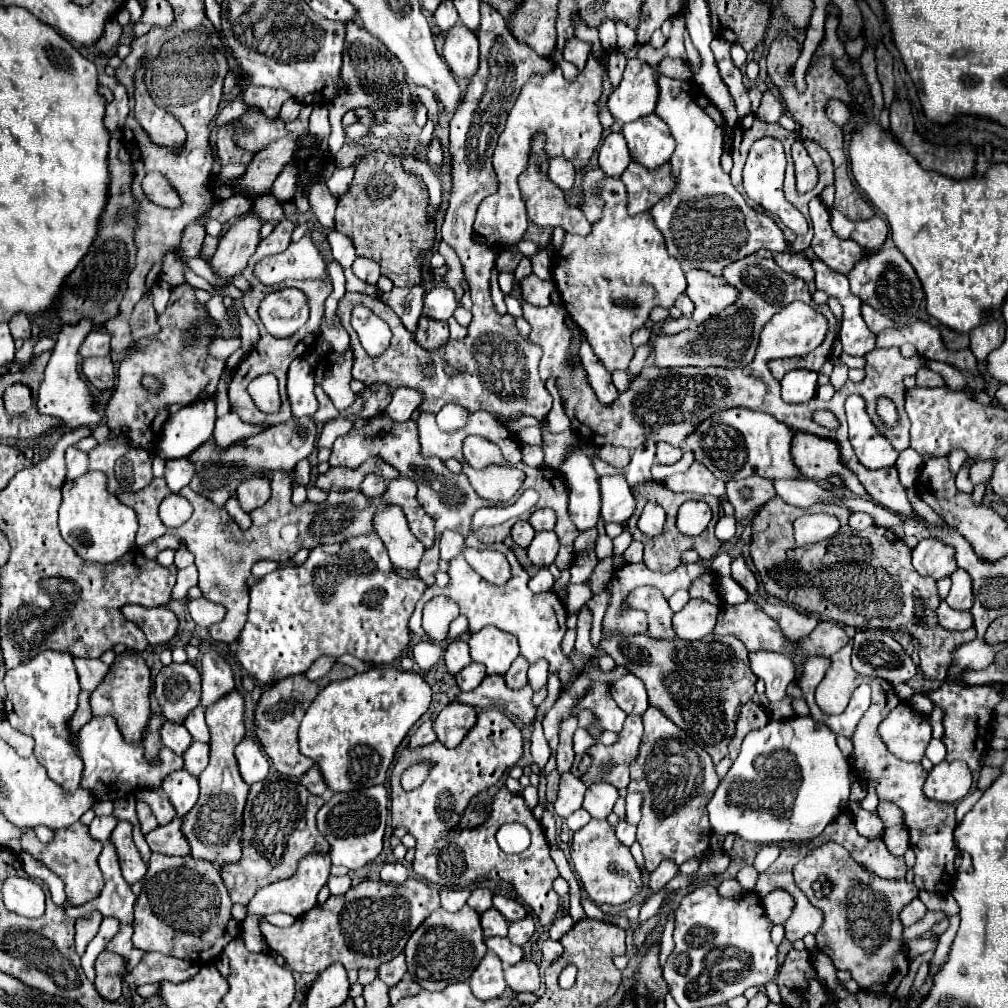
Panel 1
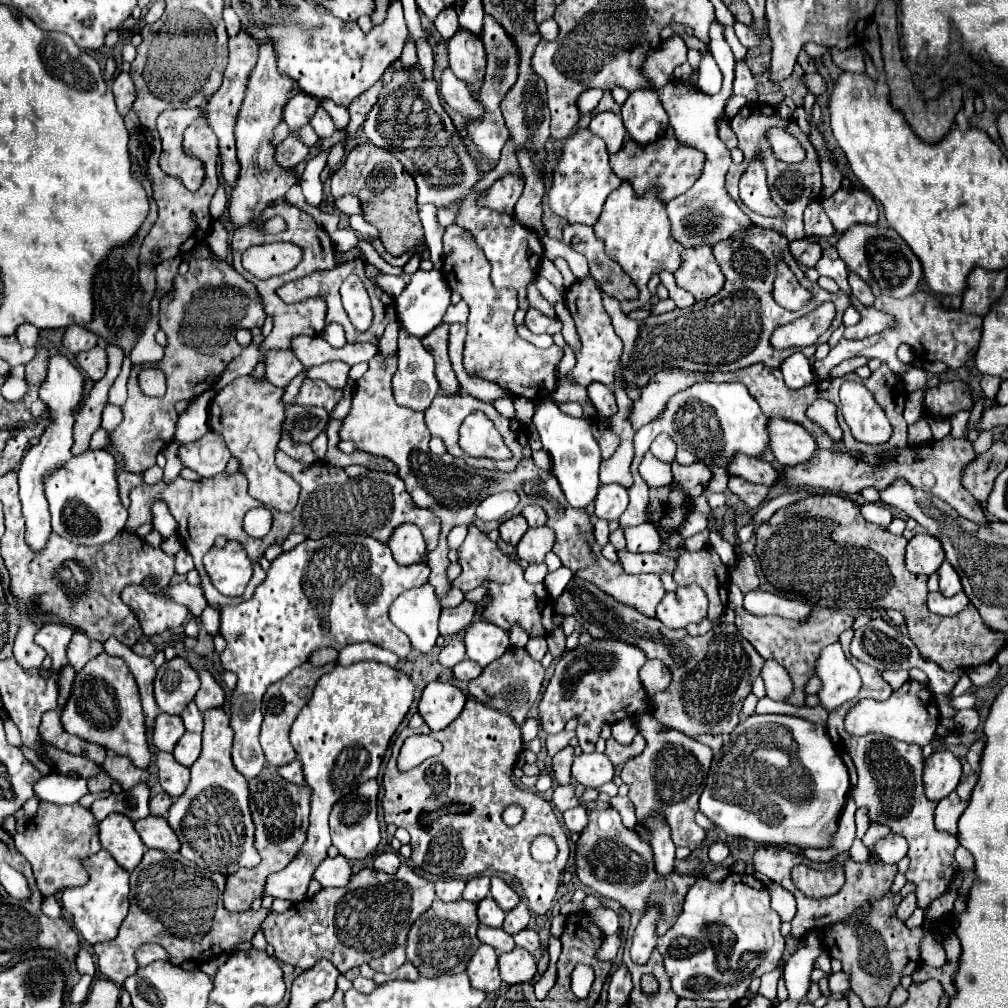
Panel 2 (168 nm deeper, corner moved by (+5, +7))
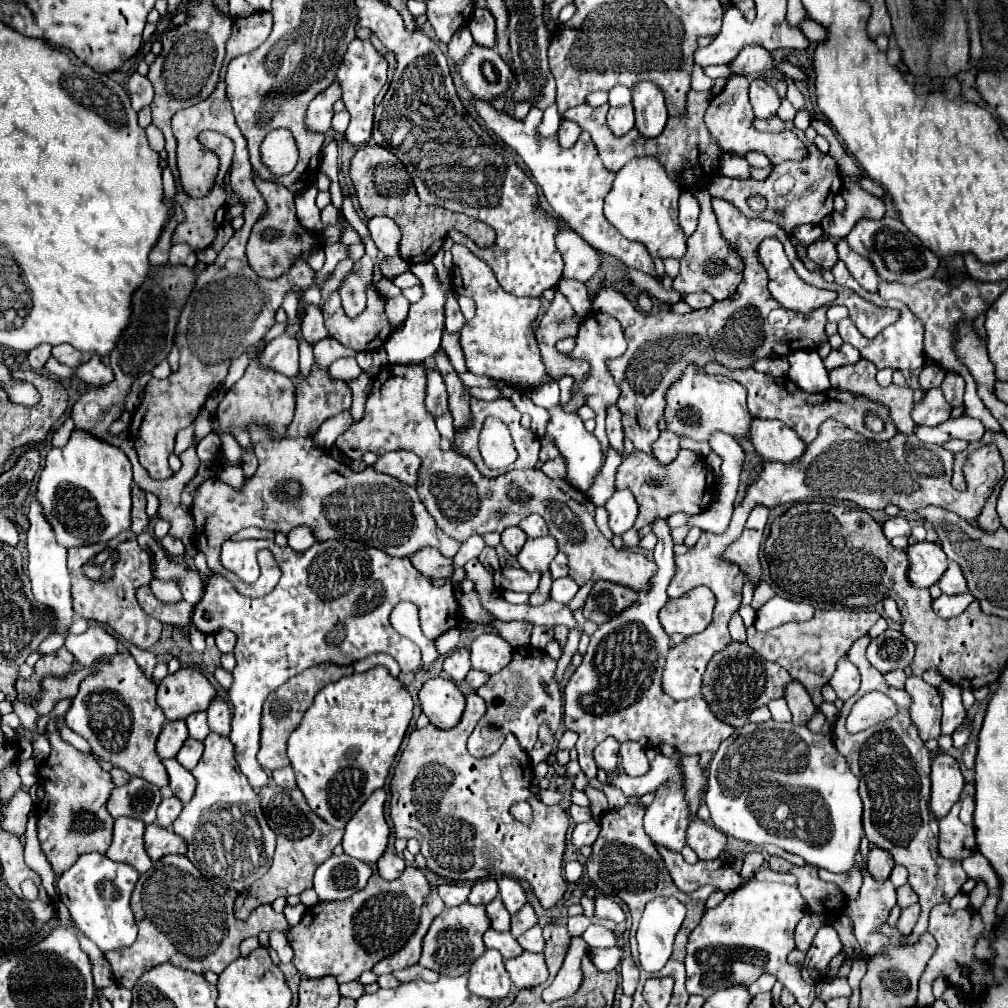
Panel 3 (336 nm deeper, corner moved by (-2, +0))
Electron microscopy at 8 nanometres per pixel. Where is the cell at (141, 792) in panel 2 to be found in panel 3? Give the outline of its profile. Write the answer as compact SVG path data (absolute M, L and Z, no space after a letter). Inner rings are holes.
M133 777L127 785L113 789L107 811L113 819L125 815L133 819L141 819L143 823L155 823L155 811L161 803L159 787L153 783L147 783L145 779Z

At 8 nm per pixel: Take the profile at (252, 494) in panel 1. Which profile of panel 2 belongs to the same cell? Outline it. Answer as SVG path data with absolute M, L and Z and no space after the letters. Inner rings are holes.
M252 376L236 378L212 398L210 430L220 434L232 456L240 460L240 470L248 478L248 494L262 502L266 508L276 508L278 512L292 512L298 502L300 486L274 462L284 422L282 396L284 388L276 388L268 380L256 380Z

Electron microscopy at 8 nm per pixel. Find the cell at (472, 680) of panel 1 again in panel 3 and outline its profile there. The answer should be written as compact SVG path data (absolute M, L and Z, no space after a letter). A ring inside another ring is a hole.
M471 669L465 677L465 681L471 685L471 689L479 689L483 683L487 683L487 679L489 679L489 675L483 671L477 671L477 669Z

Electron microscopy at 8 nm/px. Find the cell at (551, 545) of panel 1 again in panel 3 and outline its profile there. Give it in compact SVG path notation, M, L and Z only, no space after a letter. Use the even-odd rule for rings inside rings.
M545 535L545 537L527 539L527 543L517 555L517 561L525 571L545 573L555 555L557 555L557 541L551 535Z

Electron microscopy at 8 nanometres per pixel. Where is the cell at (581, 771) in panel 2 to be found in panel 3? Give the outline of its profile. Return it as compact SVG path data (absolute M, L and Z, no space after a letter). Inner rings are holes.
M605 739L603 743L599 743L599 747L595 749L595 763L611 777L619 763L619 743L615 739Z

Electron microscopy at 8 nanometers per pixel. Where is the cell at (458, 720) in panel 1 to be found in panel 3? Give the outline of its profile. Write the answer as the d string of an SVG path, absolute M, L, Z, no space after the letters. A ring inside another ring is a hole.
M441 677L429 679L421 687L419 701L421 701L423 713L439 729L453 729L465 711L463 693L451 681Z

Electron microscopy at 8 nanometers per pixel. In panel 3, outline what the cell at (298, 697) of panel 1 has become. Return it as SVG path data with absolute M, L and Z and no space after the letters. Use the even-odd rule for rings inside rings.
M323 663L323 665L315 665L295 677L291 677L283 687L279 687L277 691L273 691L263 705L263 719L261 719L261 749L257 753L257 761L263 769L267 771L275 771L281 767L287 767L291 761L287 759L287 739L289 735L299 727L303 713L309 709L309 705L313 703L313 697L319 693L319 689L323 689L325 685L329 685L331 681L337 681L345 675L351 675L353 667L339 667L333 663Z

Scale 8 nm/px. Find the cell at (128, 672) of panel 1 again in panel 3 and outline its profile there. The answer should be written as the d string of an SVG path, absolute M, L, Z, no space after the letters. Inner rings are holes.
M129 653L111 655L99 663L95 673L81 681L79 693L65 713L65 725L89 741L97 757L111 761L133 777L163 787L167 785L167 773L155 751L155 743L167 719L155 703L155 693L157 683L143 679L143 673Z

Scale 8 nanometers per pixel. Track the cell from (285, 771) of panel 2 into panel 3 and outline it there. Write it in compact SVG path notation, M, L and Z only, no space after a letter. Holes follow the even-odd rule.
M283 767L283 769L273 771L273 781L275 781L275 785L285 787L285 789L295 789L295 787L297 787L297 783L295 783L295 773L293 773L291 767Z

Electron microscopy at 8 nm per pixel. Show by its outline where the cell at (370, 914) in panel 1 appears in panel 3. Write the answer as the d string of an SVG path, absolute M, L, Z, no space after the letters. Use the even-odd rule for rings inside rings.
M407 867L395 881L383 881L377 873L369 879L367 887L343 901L325 901L309 907L299 925L289 927L285 933L293 949L293 965L305 977L333 975L339 983L357 981L363 971L399 949L403 949L409 937L419 925L421 911L433 887L425 875Z

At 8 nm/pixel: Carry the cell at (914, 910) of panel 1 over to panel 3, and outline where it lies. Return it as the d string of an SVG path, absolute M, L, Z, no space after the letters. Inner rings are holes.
M911 905L911 907L905 907L901 911L901 917L897 921L897 929L903 933L903 935L909 935L917 923L917 917L919 917L919 905Z

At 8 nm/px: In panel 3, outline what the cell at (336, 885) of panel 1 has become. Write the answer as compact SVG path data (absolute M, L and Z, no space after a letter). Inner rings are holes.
M333 855L315 871L313 889L321 901L347 899L367 885L371 873L371 867L359 859L351 859L349 855Z

